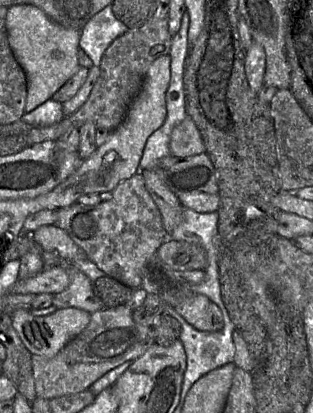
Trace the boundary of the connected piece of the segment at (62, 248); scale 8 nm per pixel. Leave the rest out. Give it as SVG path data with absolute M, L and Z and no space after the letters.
M43 225L32 233L32 237L42 250L57 254L65 263L88 259L67 232L56 225Z

